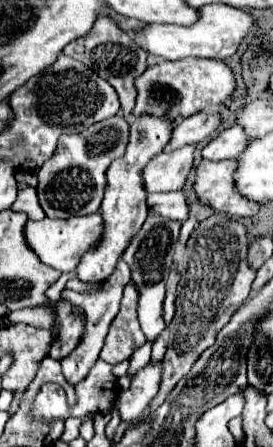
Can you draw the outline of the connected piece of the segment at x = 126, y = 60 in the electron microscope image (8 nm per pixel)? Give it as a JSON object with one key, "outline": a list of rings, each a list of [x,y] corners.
{"outline":[[[99,16],[95,26],[91,28],[89,34],[77,38],[75,42],[67,44],[63,54],[83,62],[85,66],[89,66],[91,70],[95,70],[103,80],[107,80],[117,96],[119,96],[119,102],[121,102],[121,112],[123,112],[123,118],[131,118],[133,116],[133,106],[135,106],[135,98],[137,98],[137,90],[135,90],[135,80],[147,70],[147,52],[143,48],[139,48],[133,38],[123,32],[109,16]]]}

